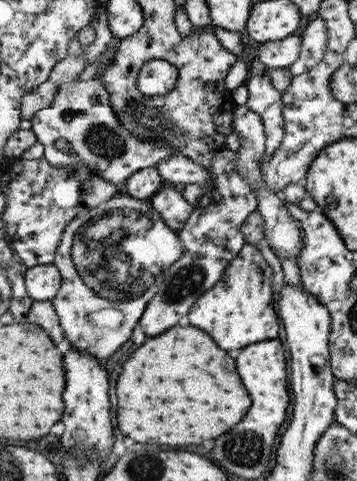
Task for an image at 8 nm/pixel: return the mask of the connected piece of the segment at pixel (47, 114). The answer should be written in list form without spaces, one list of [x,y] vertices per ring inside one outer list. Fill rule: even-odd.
[[[78,78],[62,83],[48,108],[38,110],[32,118],[32,132],[39,142],[44,144],[44,158],[56,168],[86,166],[94,174],[102,176],[102,180],[110,184],[124,186],[126,179],[132,173],[156,164],[164,158],[174,156],[174,149],[164,145],[164,142],[138,139],[132,132],[125,130],[119,124],[116,113],[110,107],[110,95],[105,89],[102,79],[92,78],[79,81]],[[64,138],[64,150],[56,148],[56,142]]]

